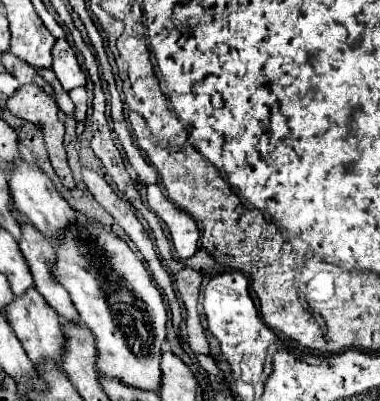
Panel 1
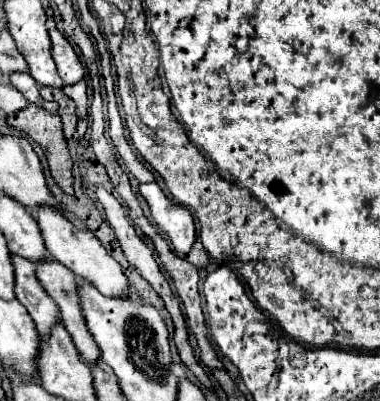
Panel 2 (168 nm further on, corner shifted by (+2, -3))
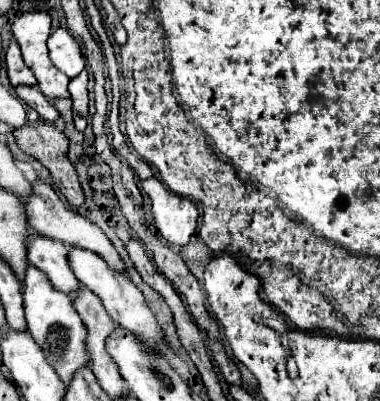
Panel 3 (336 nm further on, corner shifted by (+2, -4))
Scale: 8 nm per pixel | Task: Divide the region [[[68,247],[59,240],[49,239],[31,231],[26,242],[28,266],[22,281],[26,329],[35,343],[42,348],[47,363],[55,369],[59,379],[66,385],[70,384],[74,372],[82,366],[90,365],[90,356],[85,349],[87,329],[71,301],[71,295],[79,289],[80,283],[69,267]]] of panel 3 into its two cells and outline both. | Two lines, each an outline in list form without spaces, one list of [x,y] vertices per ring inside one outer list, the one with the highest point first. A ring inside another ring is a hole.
[[[35,231],[28,234],[26,252],[28,264],[39,268],[60,292],[75,293],[80,283],[76,280],[67,260],[68,245],[59,240],[41,236]]]
[[[28,264],[22,281],[22,298],[26,329],[42,348],[47,363],[55,369],[59,379],[66,385],[70,384],[74,372],[82,366],[90,365],[90,356],[85,349],[87,329],[77,315],[71,295],[52,287],[43,271]]]

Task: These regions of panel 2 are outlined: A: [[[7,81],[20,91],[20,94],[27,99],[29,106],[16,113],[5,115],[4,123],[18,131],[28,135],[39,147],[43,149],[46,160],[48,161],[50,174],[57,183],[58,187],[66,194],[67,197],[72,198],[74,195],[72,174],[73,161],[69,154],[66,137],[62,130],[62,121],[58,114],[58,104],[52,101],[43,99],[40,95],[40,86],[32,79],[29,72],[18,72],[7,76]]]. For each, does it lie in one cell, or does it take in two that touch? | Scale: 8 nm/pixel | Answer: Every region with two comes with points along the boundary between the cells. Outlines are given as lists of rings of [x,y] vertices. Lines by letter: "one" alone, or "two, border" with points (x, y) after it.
A: two, border (29, 104), (33, 102), (57, 114)

